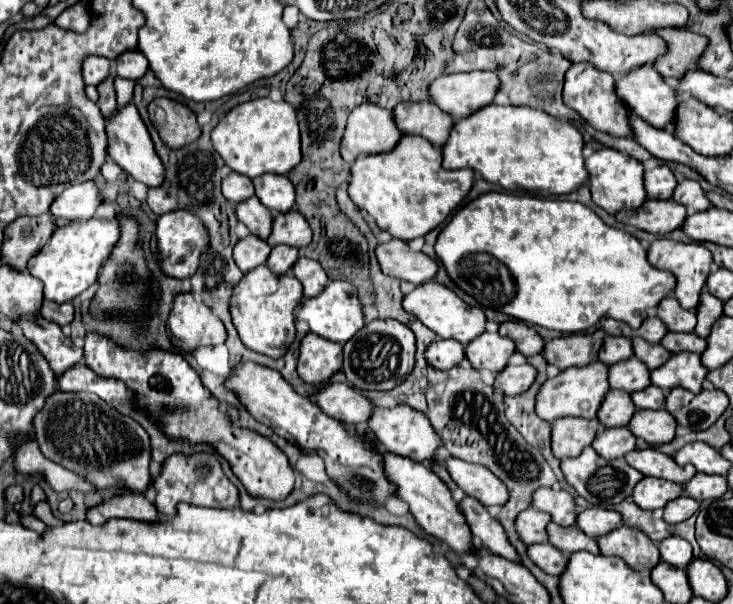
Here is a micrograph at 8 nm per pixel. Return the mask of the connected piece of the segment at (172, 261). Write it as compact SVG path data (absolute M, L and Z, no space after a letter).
M174 210L158 218L156 222L156 248L158 248L158 266L170 278L190 278L200 262L200 254L208 246L208 234L204 224L186 210Z

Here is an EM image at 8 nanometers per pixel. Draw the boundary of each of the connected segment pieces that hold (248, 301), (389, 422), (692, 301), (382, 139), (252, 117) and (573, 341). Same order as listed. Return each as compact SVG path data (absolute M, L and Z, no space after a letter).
M266 266L246 272L244 280L236 284L230 300L232 324L236 326L242 344L270 358L280 358L294 340L294 308L300 304L300 298L302 284L292 274L274 274Z
M372 402L372 416L368 420L368 430L376 436L376 440L382 444L384 450L398 454L398 456L408 456L412 460L432 460L434 450L442 444L436 432L432 430L428 418L422 412L416 412L414 408L408 408L404 404L398 404L394 408L384 408Z
M660 238L660 240L654 240L650 244L648 262L652 266L656 266L658 270L668 270L668 272L672 272L676 276L674 296L680 302L682 308L694 310L698 306L700 290L704 288L704 282L706 282L706 278L710 274L710 268L712 268L712 254L702 244L696 244L696 242L684 244L684 242L674 242L670 238Z
M374 104L356 106L346 122L340 156L352 164L360 154L380 154L396 146L402 132L394 126L390 110Z
M258 98L234 106L212 130L212 146L238 174L256 178L260 174L288 174L302 158L300 132L294 108L280 100Z
M604 332L594 334L570 334L548 340L544 346L544 358L548 364L566 370L570 366L586 366L598 358L598 350L604 340Z

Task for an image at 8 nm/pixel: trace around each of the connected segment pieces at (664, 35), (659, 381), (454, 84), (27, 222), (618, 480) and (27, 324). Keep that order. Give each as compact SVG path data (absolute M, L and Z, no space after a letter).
M656 28L656 34L668 44L668 52L656 60L654 68L668 78L682 78L706 46L704 36L698 36L686 28Z
M678 352L678 354L672 354L664 366L650 370L650 380L654 386L660 386L664 390L672 390L680 386L698 394L702 390L706 372L708 370L702 366L700 354Z
M472 70L438 76L428 86L428 94L442 112L448 112L454 120L460 120L490 104L498 86L500 82L494 72Z
M50 214L16 218L4 230L2 264L18 272L24 272L28 260L48 242L52 230L54 230L54 218Z
M592 446L584 448L582 454L576 458L564 458L560 462L560 468L562 468L566 482L570 486L574 486L574 490L594 506L610 506L610 504L618 504L618 502L630 498L632 488L638 484L638 480L642 480L642 474L638 470L634 470L632 466L628 466L622 458L604 460L594 452Z
M22 316L18 326L22 328L24 336L28 336L28 340L32 340L48 358L50 368L56 374L82 362L84 350L74 346L70 336L66 336L58 324L52 324L42 316Z

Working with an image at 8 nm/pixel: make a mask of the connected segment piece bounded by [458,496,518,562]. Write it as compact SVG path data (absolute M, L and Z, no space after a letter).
M464 496L458 502L458 508L466 516L466 522L468 522L470 532L474 536L474 542L478 542L480 546L484 546L486 550L490 550L498 556L504 556L508 560L518 562L518 554L510 546L504 528L500 526L500 522L496 518L492 518L486 512L486 508L478 500L474 500L470 496Z

